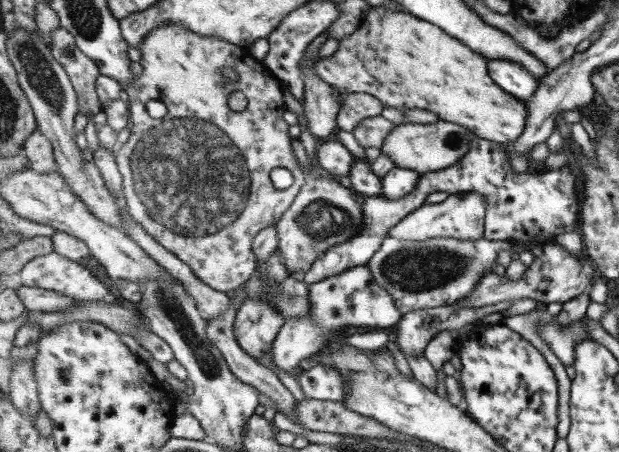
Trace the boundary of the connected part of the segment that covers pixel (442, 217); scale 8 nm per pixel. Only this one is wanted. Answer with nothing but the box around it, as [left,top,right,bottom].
[389,193,487,241]

